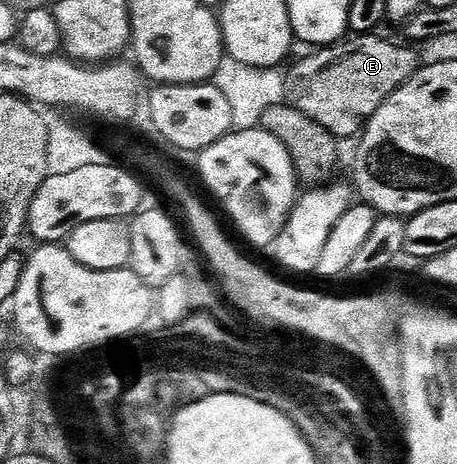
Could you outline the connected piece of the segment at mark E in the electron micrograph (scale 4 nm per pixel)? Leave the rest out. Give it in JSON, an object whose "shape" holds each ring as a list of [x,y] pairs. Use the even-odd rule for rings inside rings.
{"shape":[[[356,35],[337,44],[317,48],[309,57],[304,57],[288,73],[288,101],[291,106],[304,115],[308,115],[315,123],[321,124],[337,139],[355,138],[368,124],[369,119],[386,103],[388,97],[398,91],[421,68],[421,54],[407,44],[395,45],[379,35]]]}

